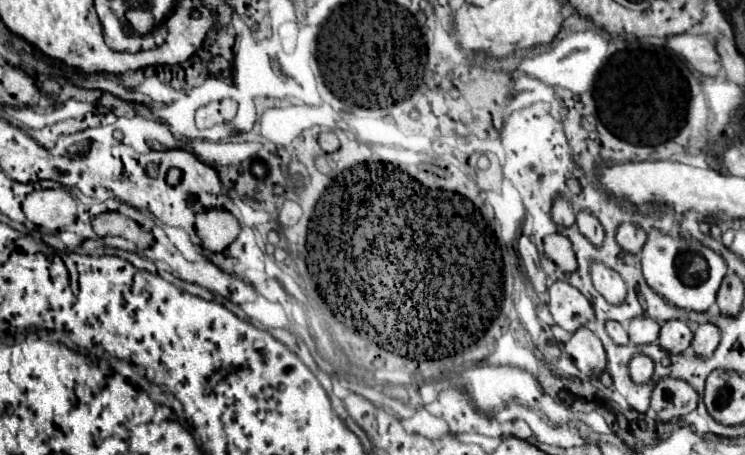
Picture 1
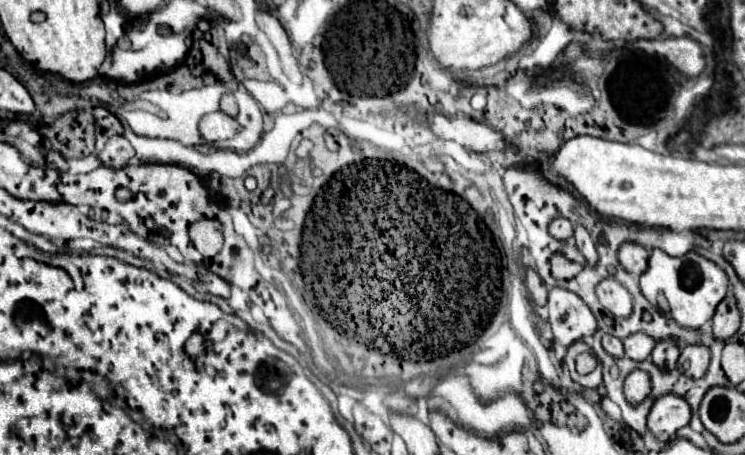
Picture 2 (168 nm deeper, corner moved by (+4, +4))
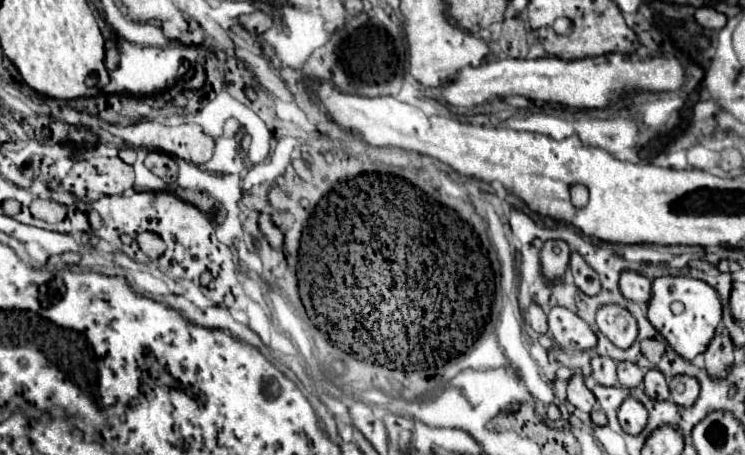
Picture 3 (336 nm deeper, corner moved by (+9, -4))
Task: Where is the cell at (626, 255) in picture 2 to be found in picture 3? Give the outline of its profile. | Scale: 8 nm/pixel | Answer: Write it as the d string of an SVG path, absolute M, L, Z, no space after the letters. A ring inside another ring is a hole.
M623 270L619 278L619 286L627 300L647 302L647 298L651 296L651 280L635 270Z

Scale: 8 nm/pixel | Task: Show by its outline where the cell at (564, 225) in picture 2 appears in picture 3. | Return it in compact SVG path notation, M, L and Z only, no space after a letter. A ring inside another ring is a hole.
M547 240L541 250L541 264L545 278L563 278L569 264L569 246L563 240Z

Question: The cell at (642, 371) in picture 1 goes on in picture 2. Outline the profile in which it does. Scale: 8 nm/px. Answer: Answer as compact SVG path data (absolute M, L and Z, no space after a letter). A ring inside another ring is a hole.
M634 370L624 382L624 396L632 406L638 406L650 394L650 376L642 370Z

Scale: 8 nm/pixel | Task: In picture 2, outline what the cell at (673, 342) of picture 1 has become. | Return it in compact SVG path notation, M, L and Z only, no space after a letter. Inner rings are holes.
M660 340L652 350L652 362L660 366L660 370L672 372L676 368L678 356L680 356L680 348L674 344L674 340Z

